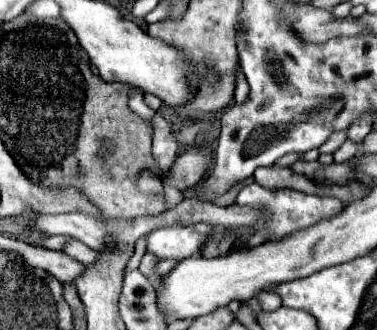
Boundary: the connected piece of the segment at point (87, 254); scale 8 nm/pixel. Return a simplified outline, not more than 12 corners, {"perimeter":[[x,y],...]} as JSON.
{"perimeter":[[70,239],[64,253],[92,265],[98,261],[94,249],[82,245],[78,239]]}

